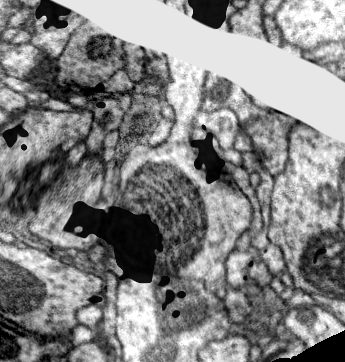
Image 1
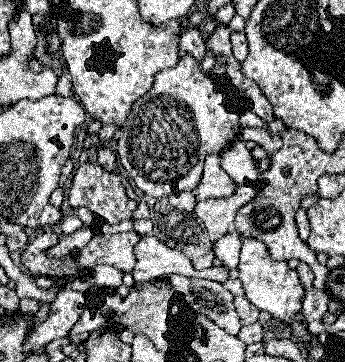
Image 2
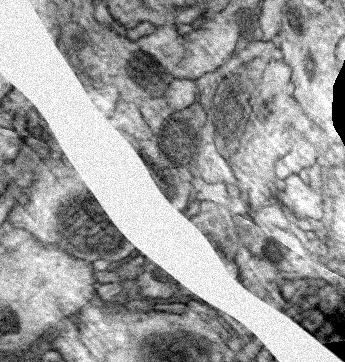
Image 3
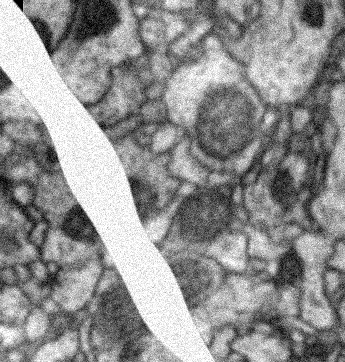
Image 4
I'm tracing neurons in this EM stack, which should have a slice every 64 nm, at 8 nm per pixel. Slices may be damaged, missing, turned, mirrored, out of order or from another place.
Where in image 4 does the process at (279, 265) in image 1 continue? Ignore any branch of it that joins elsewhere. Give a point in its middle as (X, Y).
(152, 30)

